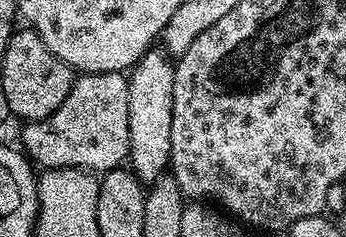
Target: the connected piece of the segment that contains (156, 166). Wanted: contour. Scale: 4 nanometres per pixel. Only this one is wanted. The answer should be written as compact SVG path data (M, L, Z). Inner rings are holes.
M149 49L138 58L128 75L130 80L128 85L128 129L130 130L128 163L134 174L146 185L152 184L154 179L160 177L170 163L174 68L171 56L165 50Z

